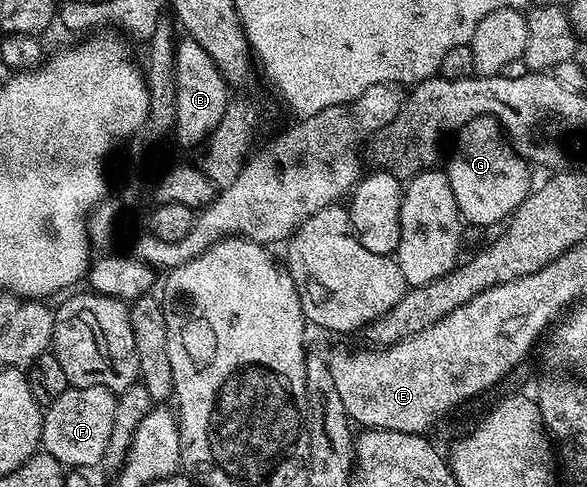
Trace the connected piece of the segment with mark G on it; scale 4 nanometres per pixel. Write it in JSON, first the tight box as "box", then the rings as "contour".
{"box":[445,117,533,227],"contour":[[[475,117],[454,134],[455,150],[445,164],[449,187],[453,187],[453,199],[457,199],[460,218],[475,227],[498,226],[506,222],[515,208],[533,188],[527,174],[528,162],[515,151],[515,146],[505,136],[494,117]]]}

